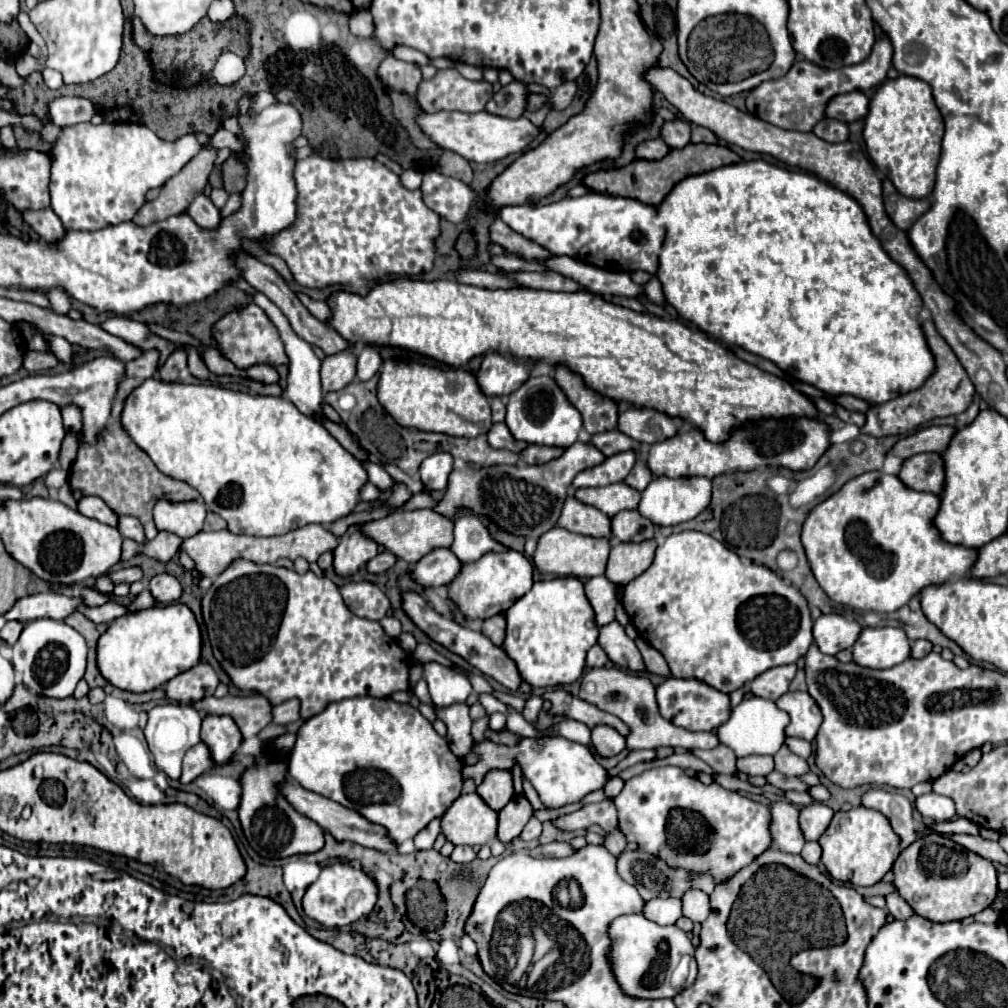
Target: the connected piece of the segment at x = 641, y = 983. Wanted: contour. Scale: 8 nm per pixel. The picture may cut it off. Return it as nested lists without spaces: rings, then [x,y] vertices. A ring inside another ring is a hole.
[[[642,914],[632,916],[620,916],[610,924],[608,930],[612,938],[612,952],[610,952],[610,964],[616,974],[616,980],[620,982],[622,990],[628,996],[636,998],[674,998],[676,990],[670,986],[670,974],[680,962],[684,954],[694,954],[694,946],[686,932],[682,932],[678,926],[658,926],[650,920],[646,920]],[[660,942],[666,942],[666,962],[660,964],[660,970],[656,974],[650,974],[650,968],[654,960],[658,958]]]

